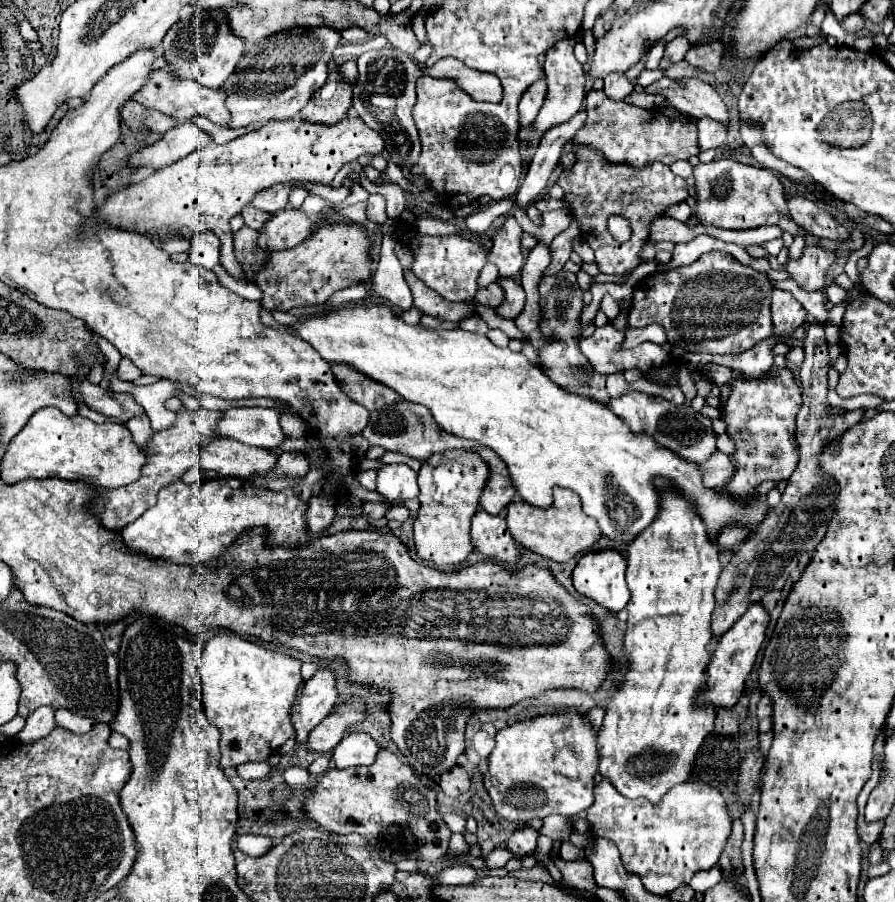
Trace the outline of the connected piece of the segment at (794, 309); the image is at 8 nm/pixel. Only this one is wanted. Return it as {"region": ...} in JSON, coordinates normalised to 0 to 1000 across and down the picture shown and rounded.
{"region":[[[866,322],[864,333],[861,333],[861,348],[864,348],[864,357],[866,357],[866,370],[879,373],[888,364],[897,361],[902,344],[886,330],[884,324]]]}

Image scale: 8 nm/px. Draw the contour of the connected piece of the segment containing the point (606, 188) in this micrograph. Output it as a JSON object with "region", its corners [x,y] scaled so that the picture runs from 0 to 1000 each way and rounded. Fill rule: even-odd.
{"region":[[[642,166],[642,182],[640,188],[634,193],[625,195],[625,204],[631,211],[631,222],[636,224],[636,234],[638,238],[649,244],[649,257],[651,264],[656,266],[656,271],[663,275],[665,279],[665,290],[669,295],[669,299],[674,304],[687,304],[694,306],[703,299],[707,299],[709,295],[714,295],[714,277],[721,268],[721,251],[727,242],[743,237],[745,228],[756,226],[756,224],[765,224],[770,220],[770,206],[761,195],[754,195],[747,184],[736,184],[736,180],[730,180],[727,184],[721,184],[718,188],[709,188],[707,184],[678,184],[678,180],[674,180],[674,175],[669,175],[669,171],[665,171],[663,166]],[[680,239],[694,239],[698,244],[703,244],[705,248],[705,264],[701,268],[689,268],[680,253],[678,253],[678,244]]]}

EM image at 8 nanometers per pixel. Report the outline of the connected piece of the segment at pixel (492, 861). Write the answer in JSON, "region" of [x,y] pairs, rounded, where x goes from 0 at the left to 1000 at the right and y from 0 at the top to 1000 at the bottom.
{"region":[[[553,940],[546,949],[542,949],[542,956],[544,956],[546,962],[562,962],[571,951],[587,951],[587,949],[584,947],[578,949],[566,940]]]}

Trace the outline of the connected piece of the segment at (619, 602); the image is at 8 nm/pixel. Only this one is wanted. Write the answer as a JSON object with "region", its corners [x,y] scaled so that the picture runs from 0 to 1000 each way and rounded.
{"region":[[[687,608],[656,612],[640,632],[640,650],[647,659],[663,663],[683,678],[692,678],[703,667],[698,632],[698,616]]]}

